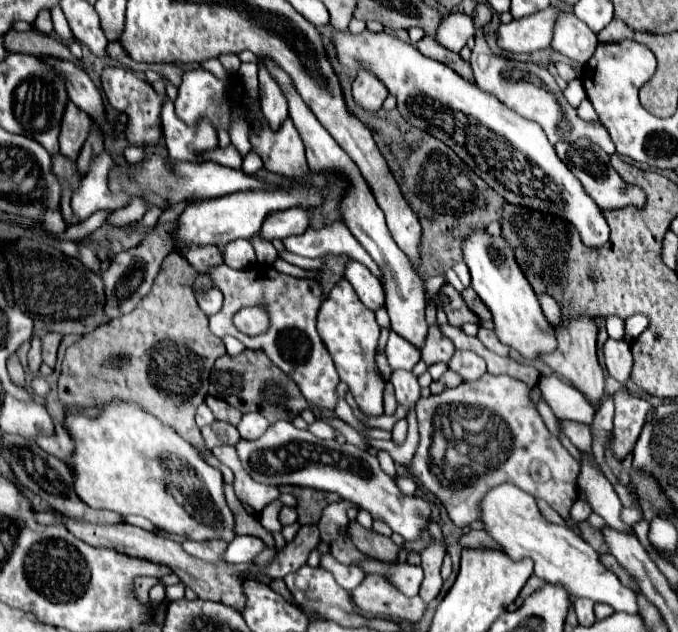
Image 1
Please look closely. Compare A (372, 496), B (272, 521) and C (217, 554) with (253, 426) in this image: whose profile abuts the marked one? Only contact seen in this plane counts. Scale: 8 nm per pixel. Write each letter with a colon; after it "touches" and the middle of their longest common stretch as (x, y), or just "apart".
A: touches (257, 437)
B: apart
C: apart

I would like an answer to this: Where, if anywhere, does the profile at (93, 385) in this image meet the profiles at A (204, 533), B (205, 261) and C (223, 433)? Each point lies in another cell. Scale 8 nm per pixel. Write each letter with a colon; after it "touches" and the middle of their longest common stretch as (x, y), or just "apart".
A: touches (153, 416)
B: touches (190, 264)
C: touches (202, 438)

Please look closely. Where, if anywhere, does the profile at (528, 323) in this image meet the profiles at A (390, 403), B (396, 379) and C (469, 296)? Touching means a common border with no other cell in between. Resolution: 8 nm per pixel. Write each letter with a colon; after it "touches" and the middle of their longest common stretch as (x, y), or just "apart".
A: apart
B: apart
C: touches (483, 302)

